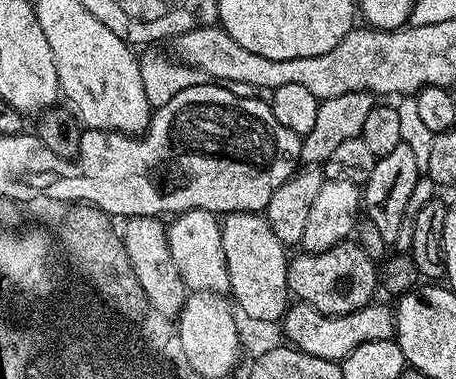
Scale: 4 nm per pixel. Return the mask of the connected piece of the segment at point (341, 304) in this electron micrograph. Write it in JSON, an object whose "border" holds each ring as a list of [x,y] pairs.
{"border":[[[347,240],[328,248],[324,252],[315,254],[299,253],[299,258],[291,257],[286,268],[286,284],[290,287],[291,295],[301,305],[310,306],[322,314],[340,316],[348,312],[356,312],[360,308],[371,305],[375,301],[374,289],[377,291],[380,286],[380,270],[372,259],[366,255],[362,246],[357,246],[354,240]]]}

